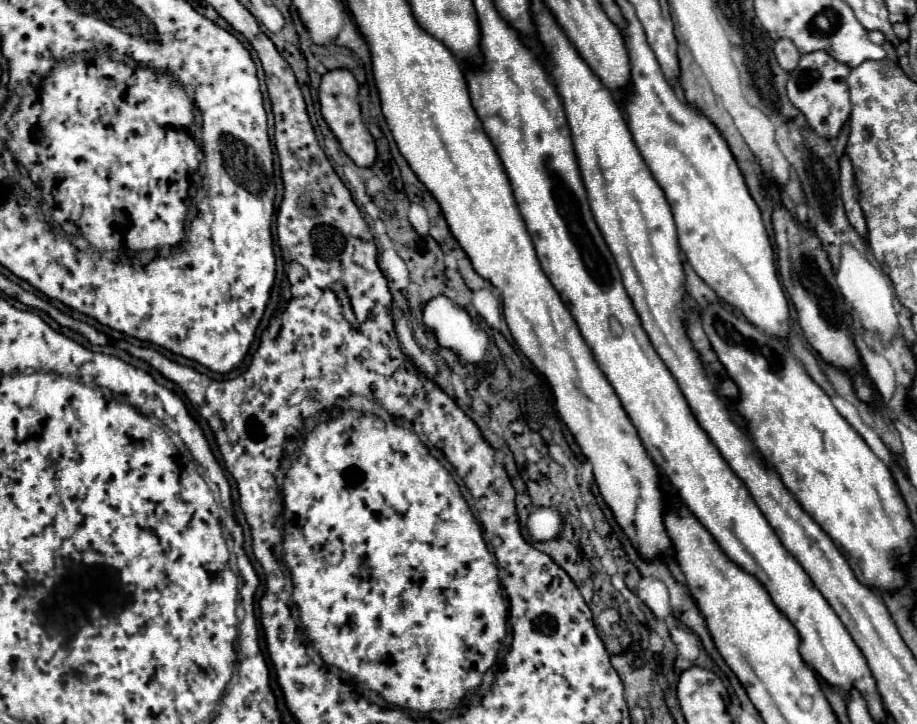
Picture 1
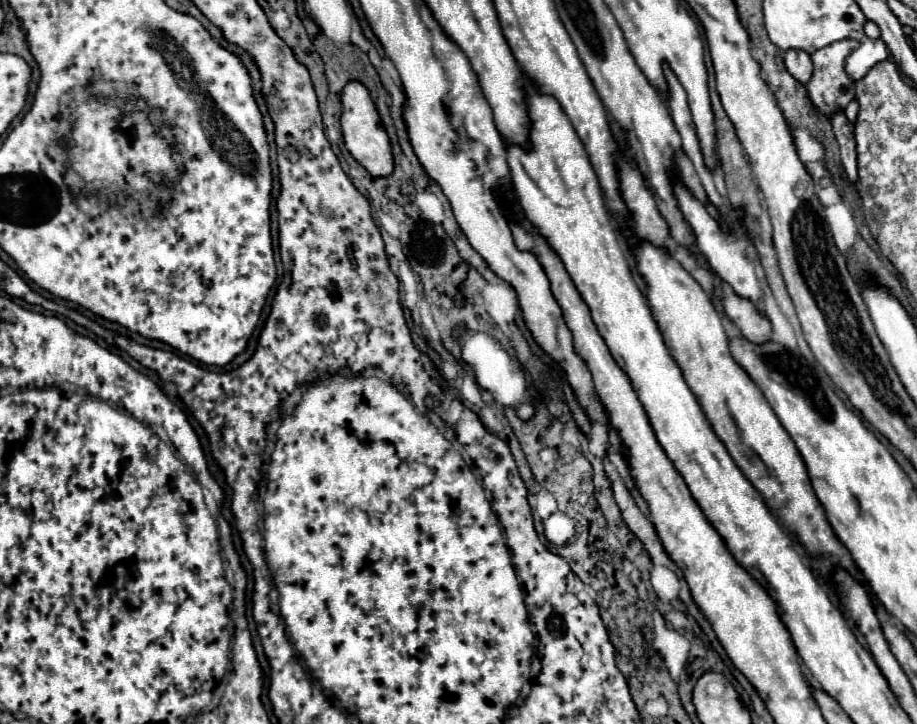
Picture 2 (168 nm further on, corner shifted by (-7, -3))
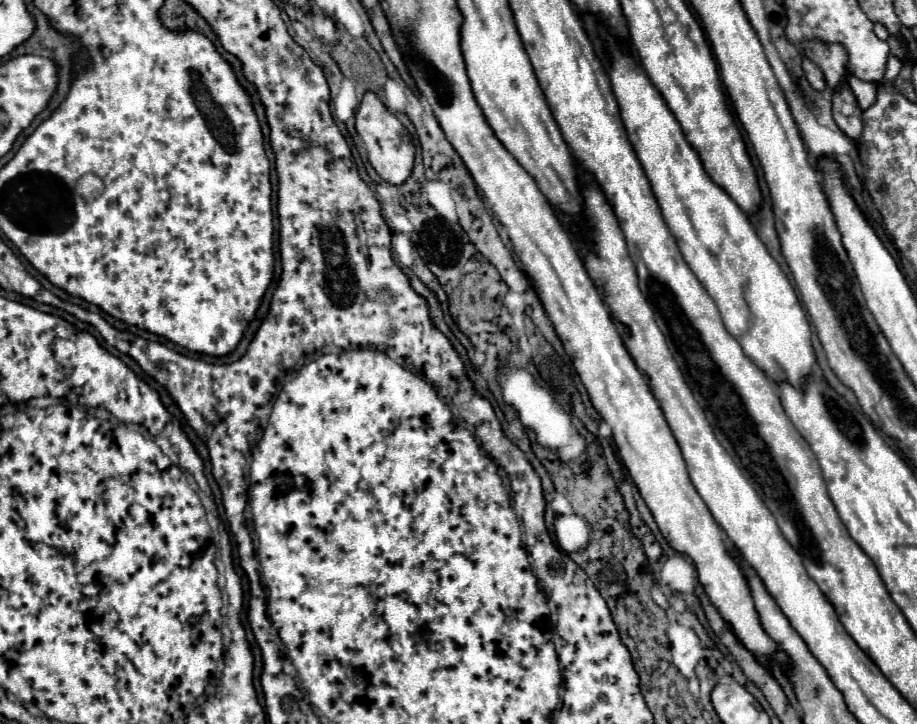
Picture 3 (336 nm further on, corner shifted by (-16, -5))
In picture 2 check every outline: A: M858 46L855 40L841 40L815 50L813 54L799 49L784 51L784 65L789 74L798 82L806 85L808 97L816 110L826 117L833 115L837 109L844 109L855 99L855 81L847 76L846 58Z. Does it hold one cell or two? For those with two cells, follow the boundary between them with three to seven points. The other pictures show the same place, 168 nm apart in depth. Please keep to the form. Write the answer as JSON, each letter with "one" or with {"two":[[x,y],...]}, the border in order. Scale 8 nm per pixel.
{"A":{"two":[[811,55],[810,59],[813,69],[806,85]]}}

